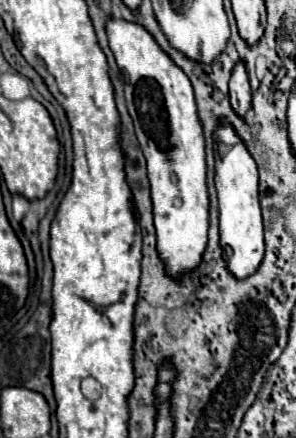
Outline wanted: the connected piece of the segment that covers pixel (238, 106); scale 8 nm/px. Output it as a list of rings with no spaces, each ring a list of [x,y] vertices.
[[[243,61],[235,63],[233,67],[231,79],[229,79],[229,99],[237,115],[245,117],[251,105],[251,87],[249,87],[249,77],[247,77],[247,69]]]

